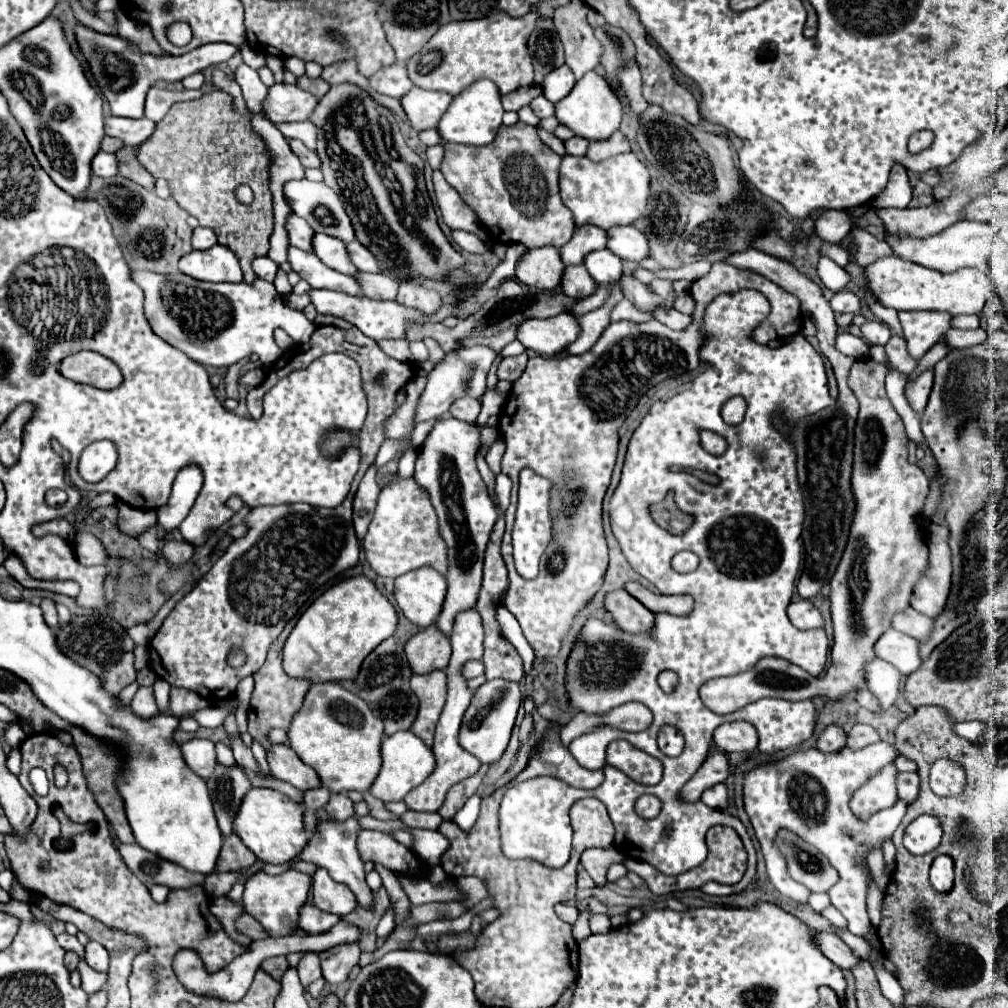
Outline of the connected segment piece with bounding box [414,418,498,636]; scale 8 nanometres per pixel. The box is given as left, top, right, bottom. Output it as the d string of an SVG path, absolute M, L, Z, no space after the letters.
M438 420L434 430L428 434L426 442L418 448L416 460L416 482L428 490L432 504L438 512L440 534L448 544L448 594L444 602L444 610L436 622L436 626L450 636L452 624L458 612L470 608L478 600L478 592L482 586L482 564L484 550L490 540L490 532L498 518L496 506L486 492L486 484L480 478L476 468L476 454L480 450L480 426L466 424L460 420Z

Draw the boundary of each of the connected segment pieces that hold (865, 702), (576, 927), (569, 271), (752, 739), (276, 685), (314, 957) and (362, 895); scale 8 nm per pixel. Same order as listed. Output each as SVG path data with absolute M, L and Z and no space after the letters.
M858 690L856 692L856 702L862 706L862 708L868 708L868 710L872 710L872 712L878 712L880 710L880 704L878 704L878 700L874 698L874 694L870 694L868 690Z
M585 908L581 911L576 923L572 925L572 934L577 942L587 938L592 934L589 927L589 917L590 917L589 908Z
M568 266L562 276L562 292L570 298L586 298L598 290L598 284L592 280L584 266Z
M744 720L726 722L716 728L714 744L724 752L752 752L758 746L758 732Z
M284 630L274 640L274 644L268 650L268 658L266 658L264 666L254 674L256 688L252 692L250 710L248 710L248 732L250 732L250 736L256 742L260 742L264 746L264 750L270 750L270 746L272 746L272 742L268 740L268 732L272 728L282 728L282 730L288 730L290 728L290 722L298 714L298 710L302 708L304 696L306 696L308 688L310 688L310 682L294 680L294 678L286 676L286 672L282 668L282 646L284 646L286 636L288 636L288 630Z
M304 952L302 958L300 958L300 964L296 966L298 974L300 974L300 980L302 980L302 986L318 980L322 976L322 970L320 970L320 958L316 952Z
M358 816L350 818L350 824L340 824L340 822L318 822L318 832L312 834L306 850L300 854L298 860L308 860L314 862L320 868L326 868L330 876L338 882L344 882L358 898L358 904L366 910L374 910L374 892L366 886L364 880L364 860L358 854L356 848L356 838L358 832L362 830Z

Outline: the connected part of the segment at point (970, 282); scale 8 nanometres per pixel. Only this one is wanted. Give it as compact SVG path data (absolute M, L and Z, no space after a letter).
M900 256L878 258L870 266L864 266L864 288L886 308L896 311L938 311L956 314L980 314L990 290L994 290L992 278L980 268L962 268L952 274L924 268L920 264L902 260Z

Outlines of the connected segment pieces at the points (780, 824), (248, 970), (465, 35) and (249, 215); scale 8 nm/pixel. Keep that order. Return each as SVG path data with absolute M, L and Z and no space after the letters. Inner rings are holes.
M885 741L862 750L850 750L848 746L844 746L842 750L838 750L838 754L822 754L818 748L810 748L794 752L778 762L756 766L744 776L742 782L744 810L762 846L770 882L778 888L780 894L796 902L804 904L808 900L810 892L806 888L800 888L798 882L788 876L786 868L780 868L780 852L770 852L776 832L780 828L790 828L792 832L814 844L838 870L840 878L828 891L828 896L831 903L850 922L850 932L862 938L870 932L870 920L866 914L866 852L870 846L882 846L882 840L891 838L905 816L907 805L899 798L891 808L876 813L875 820L861 821L852 814L848 802L858 786L862 786L882 766L892 764L896 756L896 748Z
M338 922L332 930L328 930L324 934L318 934L318 936L300 936L300 934L296 934L296 936L284 936L284 938L254 940L246 954L238 956L236 960L232 960L226 968L222 968L218 972L207 972L203 962L194 950L182 949L174 956L174 972L176 972L180 984L186 990L202 996L208 996L208 998L220 998L220 1000L228 1000L228 1002L238 1002L238 1000L242 1000L246 996L246 992L248 992L248 988L252 984L252 978L254 978L254 972L258 970L262 960L272 958L272 956L288 956L292 952L300 952L300 950L322 952L322 950L328 950L328 948L338 946L338 944L354 942L358 936L360 936L360 930L356 926L352 926L348 922Z
M530 10L518 18L498 12L482 20L448 22L440 26L430 42L408 60L408 76L420 88L444 90L452 96L460 94L466 86L480 78L490 78L496 82L500 94L528 86L534 80L532 58L528 54L528 36L534 30L538 18L540 14L536 10Z
M210 92L198 100L176 102L166 118L156 124L154 134L138 148L140 164L156 178L164 178L170 188L174 200L192 216L198 218L200 226L212 228L218 236L218 244L228 246L236 258L240 260L244 282L254 282L256 274L250 262L258 256L268 254L268 240L274 228L274 214L272 214L272 194L270 194L270 152L262 138L252 130L250 118L238 114L234 110L234 100L226 92ZM238 186L250 186L254 190L252 204L240 204L236 200Z

